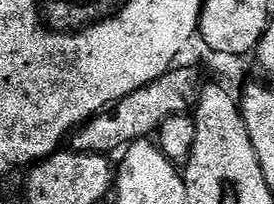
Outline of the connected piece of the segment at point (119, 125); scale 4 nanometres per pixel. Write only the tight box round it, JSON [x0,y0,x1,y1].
[68,65,200,156]

